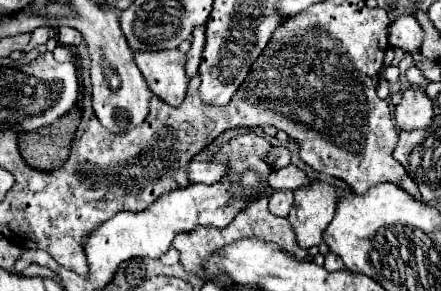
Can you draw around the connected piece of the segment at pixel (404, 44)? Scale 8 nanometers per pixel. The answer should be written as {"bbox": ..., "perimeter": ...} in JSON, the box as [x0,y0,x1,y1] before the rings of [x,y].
{"bbox":[388,16,422,54],"perimeter":[[[398,16],[392,24],[390,24],[390,34],[388,34],[388,42],[394,48],[402,48],[408,54],[416,54],[418,48],[422,46],[422,26],[418,24],[418,20],[414,16]]]}

